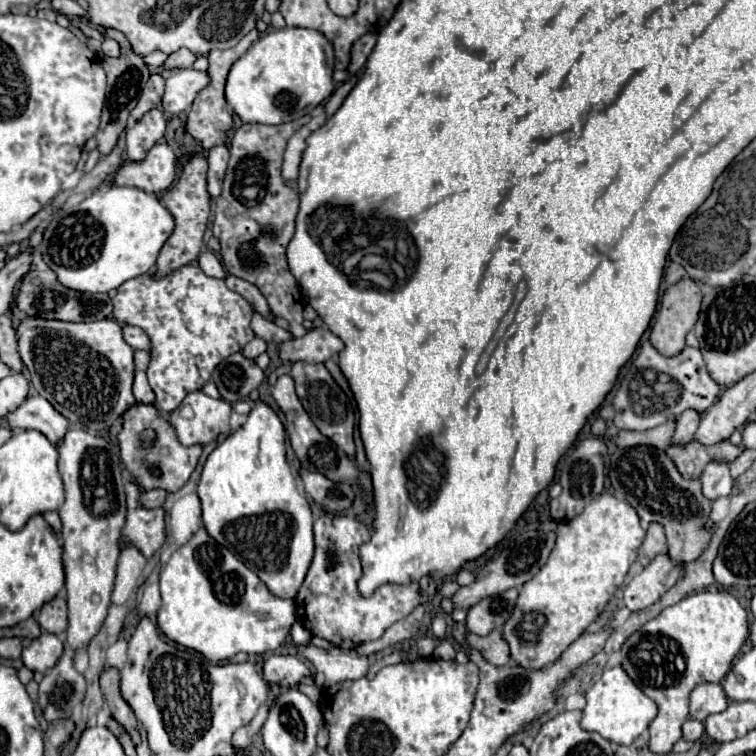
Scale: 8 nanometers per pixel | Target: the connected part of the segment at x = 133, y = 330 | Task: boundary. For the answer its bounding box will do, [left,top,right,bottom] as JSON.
[122,325,150,351]

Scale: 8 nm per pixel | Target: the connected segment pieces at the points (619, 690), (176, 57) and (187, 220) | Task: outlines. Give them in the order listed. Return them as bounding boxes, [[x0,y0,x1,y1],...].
[[582,665,658,745],[164,47,196,69],[156,155,210,275]]

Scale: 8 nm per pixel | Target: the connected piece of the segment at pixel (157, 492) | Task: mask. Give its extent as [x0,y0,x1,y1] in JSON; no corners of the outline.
[140,489,168,509]

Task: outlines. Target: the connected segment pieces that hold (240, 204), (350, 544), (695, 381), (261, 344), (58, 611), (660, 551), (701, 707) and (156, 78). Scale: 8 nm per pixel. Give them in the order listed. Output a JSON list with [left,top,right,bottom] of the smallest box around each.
[[212,115,310,337],[294,513,426,649],[614,341,720,431],[244,337,266,359],[36,597,68,635],[642,523,668,559],[690,683,728,721],[132,73,166,119]]

